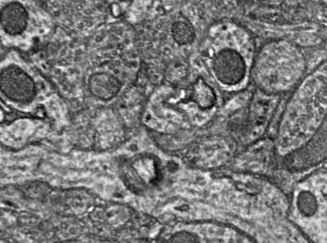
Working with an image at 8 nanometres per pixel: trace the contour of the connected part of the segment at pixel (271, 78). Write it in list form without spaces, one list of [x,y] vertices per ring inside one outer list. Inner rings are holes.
[[[267,40],[257,52],[251,82],[268,94],[292,92],[305,76],[302,50],[287,40]]]

